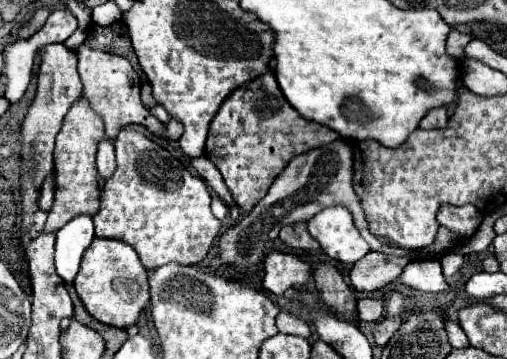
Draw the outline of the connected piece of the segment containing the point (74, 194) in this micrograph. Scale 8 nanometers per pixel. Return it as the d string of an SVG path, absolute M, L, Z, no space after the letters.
M79 96L75 104L71 104L67 116L63 118L63 126L57 134L54 149L55 204L49 210L49 218L45 222L45 232L59 230L71 216L89 214L93 216L99 210L99 174L95 164L97 144L105 136L103 120L91 110L85 96Z

